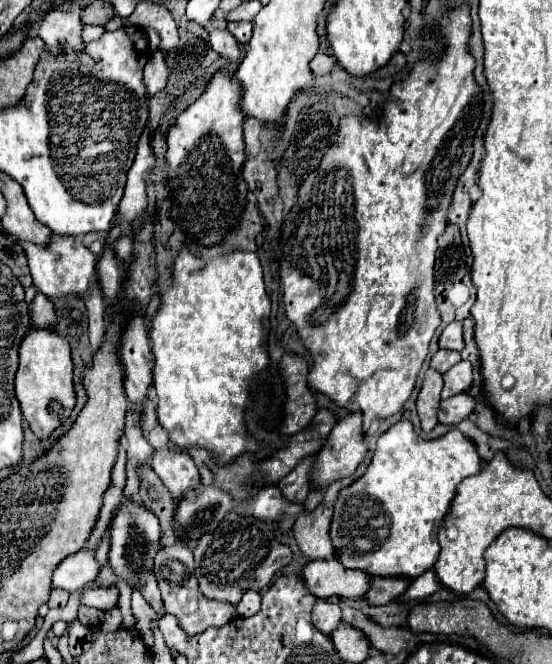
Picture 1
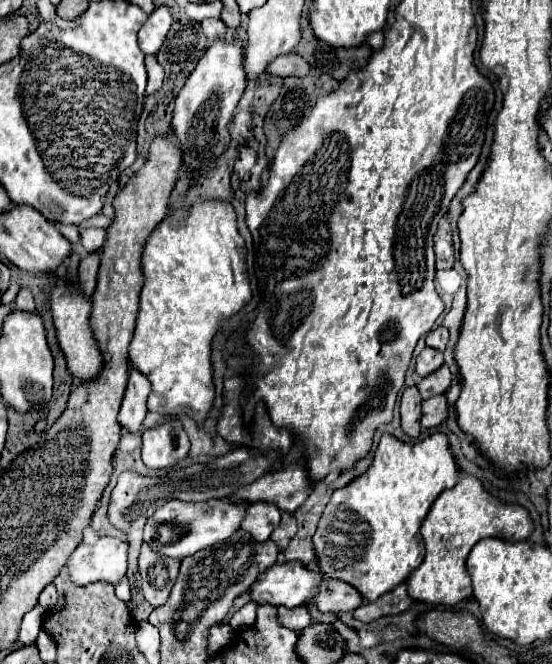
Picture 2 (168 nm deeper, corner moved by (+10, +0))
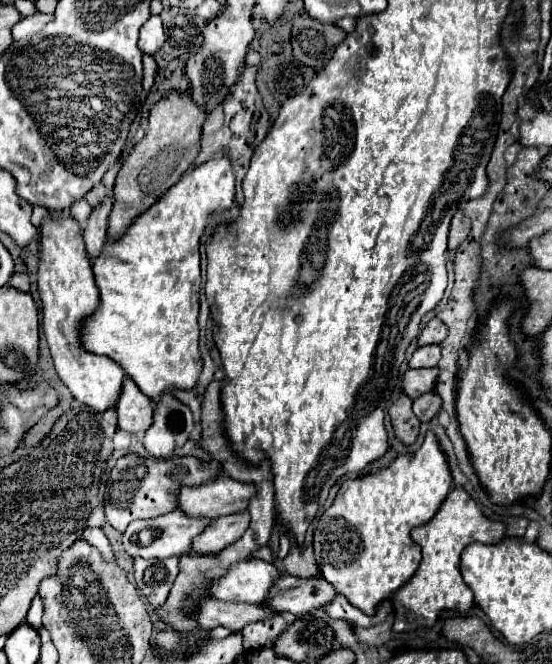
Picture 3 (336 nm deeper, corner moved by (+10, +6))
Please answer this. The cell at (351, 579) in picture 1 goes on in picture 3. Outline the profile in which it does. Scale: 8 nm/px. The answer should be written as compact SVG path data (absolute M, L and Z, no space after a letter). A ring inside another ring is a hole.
M261 559L241 561L235 563L223 579L211 583L211 595L221 601L263 605L281 575L283 571L275 563Z

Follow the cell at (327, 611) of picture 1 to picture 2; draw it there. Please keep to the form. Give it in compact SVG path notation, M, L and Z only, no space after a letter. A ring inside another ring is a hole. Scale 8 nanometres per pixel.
M305 605L301 607L277 607L277 619L283 627L293 627L293 631L301 631L305 627L311 625L311 617L309 617L309 609Z

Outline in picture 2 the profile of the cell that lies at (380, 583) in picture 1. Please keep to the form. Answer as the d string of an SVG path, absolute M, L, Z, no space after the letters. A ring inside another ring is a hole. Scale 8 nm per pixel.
M325 579L319 585L319 591L313 599L307 601L307 607L315 605L321 613L349 613L361 605L361 597L357 595L355 587L349 587L345 581Z

